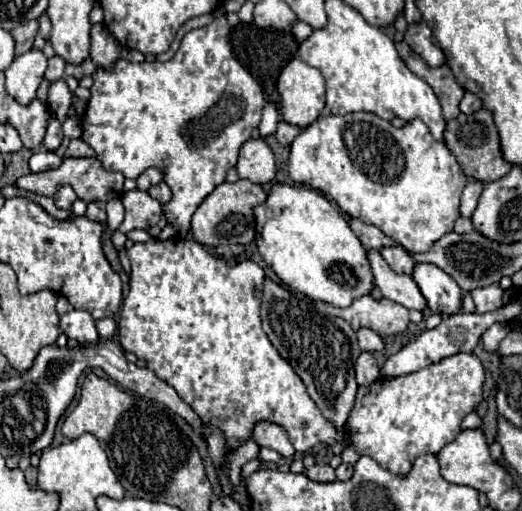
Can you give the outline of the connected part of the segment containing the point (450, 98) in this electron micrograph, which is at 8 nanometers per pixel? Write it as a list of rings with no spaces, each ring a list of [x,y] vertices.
[[[396,42],[396,50],[398,50],[400,58],[406,62],[406,66],[418,78],[426,80],[432,86],[434,94],[438,96],[438,100],[442,104],[442,116],[446,120],[456,118],[460,114],[458,104],[460,104],[462,96],[464,96],[464,88],[456,82],[452,70],[448,70],[446,64],[444,66],[438,66],[438,68],[428,68],[426,62],[420,56],[416,56],[406,42]]]

